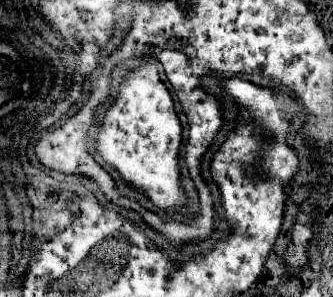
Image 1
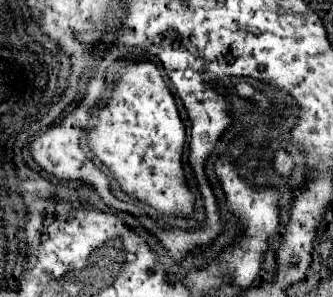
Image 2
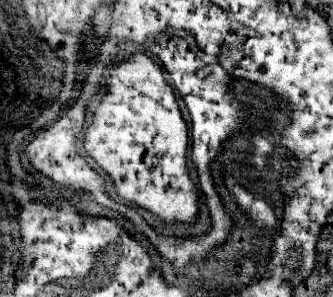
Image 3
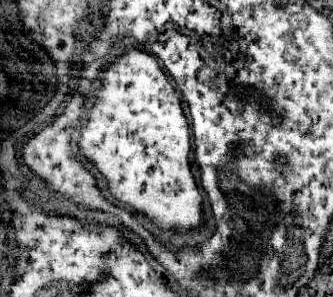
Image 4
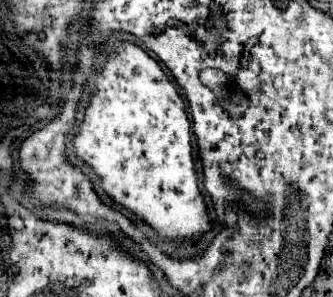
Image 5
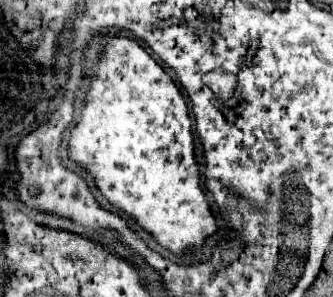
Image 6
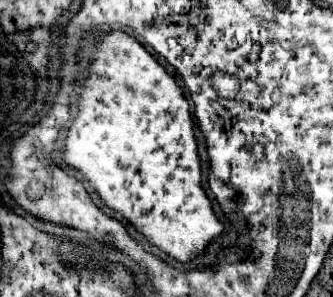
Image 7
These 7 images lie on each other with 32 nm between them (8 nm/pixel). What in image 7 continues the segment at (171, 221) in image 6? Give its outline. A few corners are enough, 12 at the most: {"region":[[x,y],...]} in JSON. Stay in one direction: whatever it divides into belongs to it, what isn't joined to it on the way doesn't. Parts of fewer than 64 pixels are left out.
{"region":[[104,34],[64,160],[180,262],[224,228],[176,80]]}

